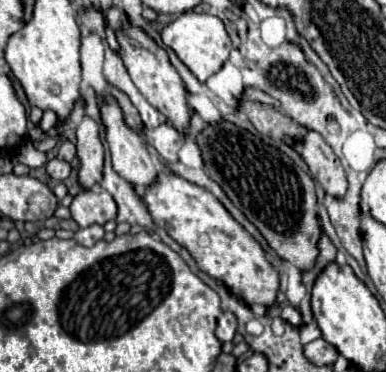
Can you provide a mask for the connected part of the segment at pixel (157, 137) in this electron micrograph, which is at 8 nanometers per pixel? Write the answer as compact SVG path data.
M165 122L163 126L157 126L155 130L151 130L149 136L153 138L153 146L157 148L157 152L167 162L175 162L177 160L177 152L179 152L179 148L183 144L183 134L179 134L175 130L175 126Z

